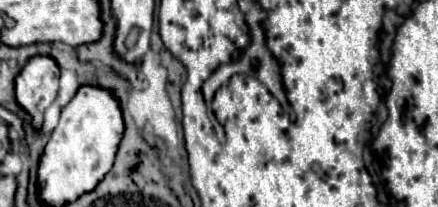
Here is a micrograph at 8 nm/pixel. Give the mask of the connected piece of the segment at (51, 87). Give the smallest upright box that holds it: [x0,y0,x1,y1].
[16,56,60,126]

